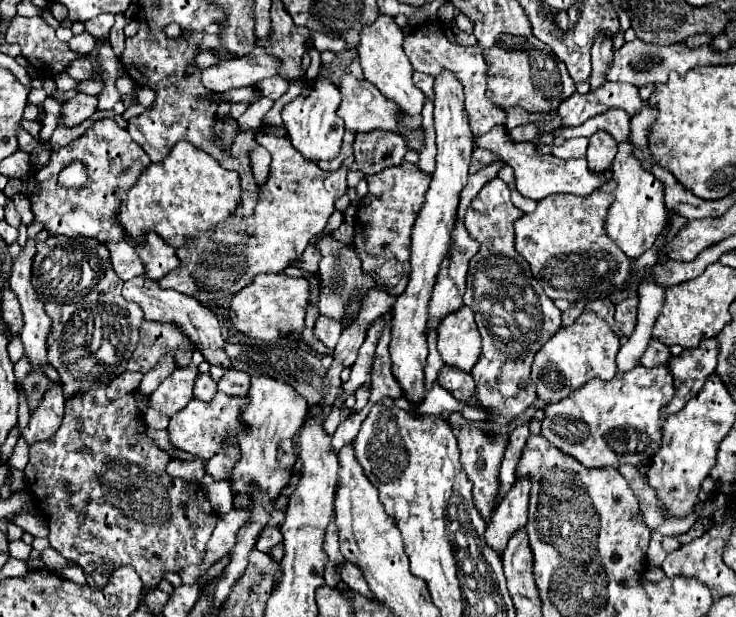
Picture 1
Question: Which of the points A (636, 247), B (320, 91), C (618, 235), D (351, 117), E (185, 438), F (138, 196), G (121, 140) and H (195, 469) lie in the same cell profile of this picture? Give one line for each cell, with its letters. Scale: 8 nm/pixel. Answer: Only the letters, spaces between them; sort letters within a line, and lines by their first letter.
A C
B
D
E
F
G
H

